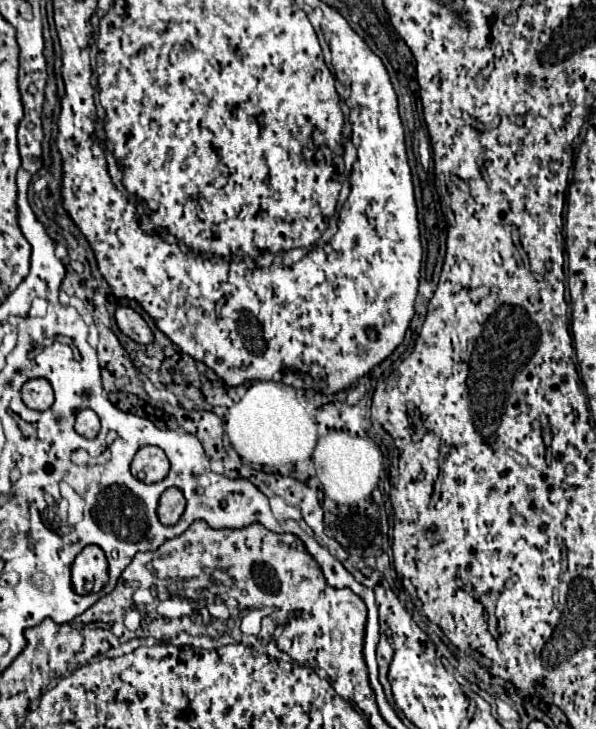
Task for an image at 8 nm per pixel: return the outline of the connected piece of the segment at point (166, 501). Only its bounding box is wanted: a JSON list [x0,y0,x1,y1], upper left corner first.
[159,488,185,524]

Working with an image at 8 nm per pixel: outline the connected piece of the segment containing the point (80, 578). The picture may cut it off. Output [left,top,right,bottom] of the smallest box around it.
[73,546,109,594]

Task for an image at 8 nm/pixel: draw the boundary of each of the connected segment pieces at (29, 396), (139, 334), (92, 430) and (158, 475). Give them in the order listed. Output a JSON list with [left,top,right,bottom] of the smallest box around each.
[[23,378,53,410],[115,306,155,344],[75,408,99,438],[131,446,169,484]]

